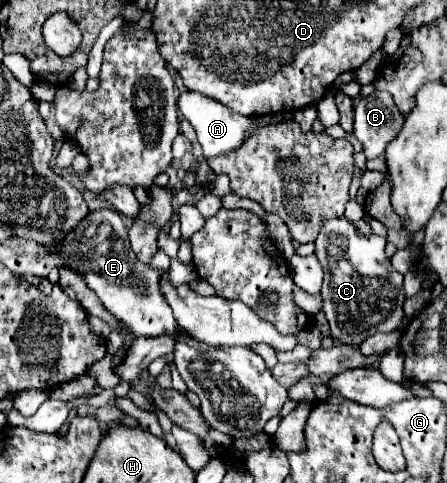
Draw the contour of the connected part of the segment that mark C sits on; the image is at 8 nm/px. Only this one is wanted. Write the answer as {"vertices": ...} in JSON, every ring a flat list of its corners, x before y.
{"vertices":[[349,201,345,207,345,215,341,219,329,219,323,225,323,229,315,241,315,255,325,271,321,297,323,297,323,313,331,325,331,337,337,339,339,343,353,345,353,347,359,347,363,343,363,339,367,339,375,333,391,333,393,329,403,331,407,325,405,313,403,313,403,301,405,301,403,275,393,269,389,257,385,255,385,243,387,243,385,237,377,237,377,235,365,237,349,223,349,221,361,219,361,215,365,215,363,207,357,201]]}

